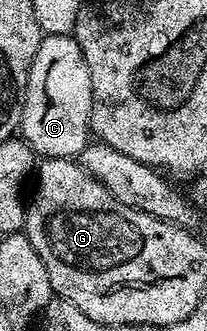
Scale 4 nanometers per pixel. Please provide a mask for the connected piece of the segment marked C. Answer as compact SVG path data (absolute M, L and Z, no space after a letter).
M48 34L41 40L29 68L21 137L43 158L75 158L92 134L91 81L85 56L71 34Z

